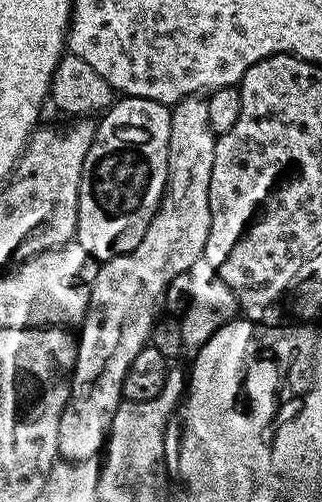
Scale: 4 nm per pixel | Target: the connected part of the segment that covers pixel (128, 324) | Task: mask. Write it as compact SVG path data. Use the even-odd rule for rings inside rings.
M204 98L182 99L172 112L169 180L165 195L151 225L147 225L147 233L143 233L143 241L139 241L131 253L106 259L98 266L89 308L79 324L81 335L77 339L73 379L69 382L63 417L59 417L57 442L58 456L70 463L100 456L105 440L109 438L117 406L123 402L123 377L127 377L127 369L131 369L131 361L135 361L139 349L149 343L171 277L189 272L205 253L207 233L211 229L211 165L215 161L217 141L207 121Z

